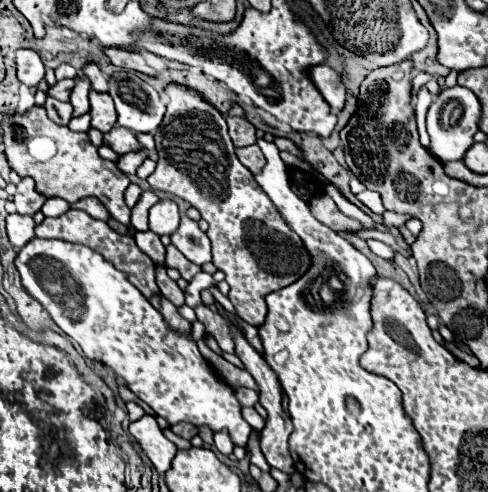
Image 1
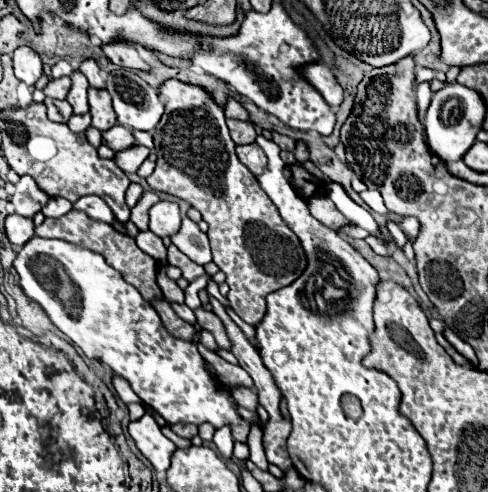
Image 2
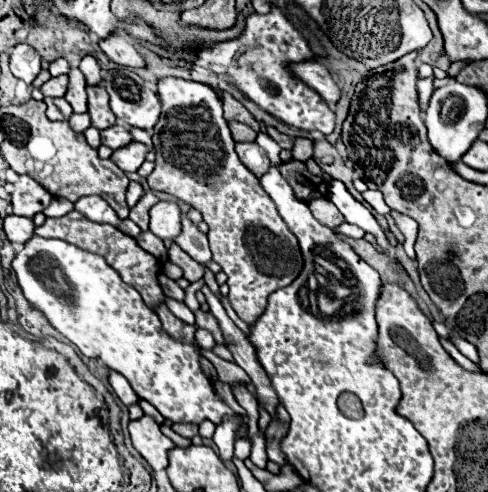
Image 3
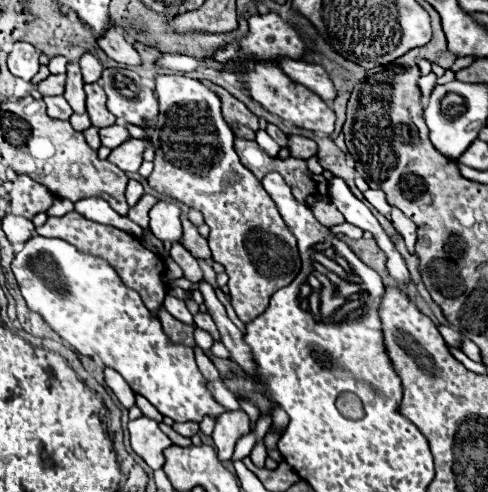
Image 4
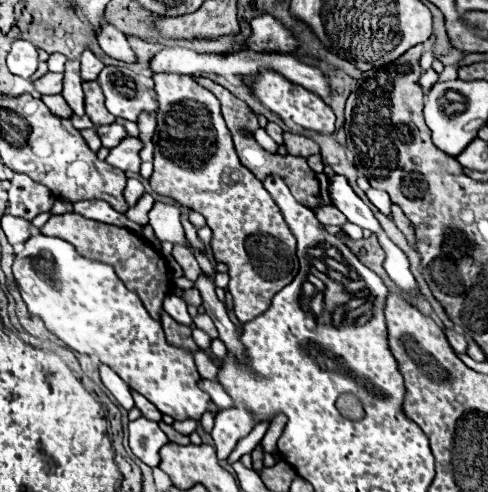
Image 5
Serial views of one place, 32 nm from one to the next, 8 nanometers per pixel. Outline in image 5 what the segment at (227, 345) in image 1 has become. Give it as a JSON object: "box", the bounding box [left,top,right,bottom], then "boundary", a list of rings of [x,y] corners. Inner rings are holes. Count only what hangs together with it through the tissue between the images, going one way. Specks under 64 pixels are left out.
{"box":[194,314,218,338],"boundary":[[[198,314],[198,316],[194,318],[194,324],[196,324],[196,328],[204,330],[210,338],[218,338],[216,326],[214,326],[214,322],[212,322],[212,318],[210,318],[208,314]]]}

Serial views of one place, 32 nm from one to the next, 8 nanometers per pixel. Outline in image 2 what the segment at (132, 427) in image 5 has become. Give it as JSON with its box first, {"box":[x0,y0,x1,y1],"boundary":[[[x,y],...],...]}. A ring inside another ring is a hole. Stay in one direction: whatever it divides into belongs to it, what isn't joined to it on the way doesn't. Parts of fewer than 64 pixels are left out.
{"box":[128,414,176,472],"boundary":[[[144,414],[140,420],[130,422],[128,432],[156,472],[164,472],[170,468],[170,458],[176,446],[160,432],[160,426],[150,414]]]}

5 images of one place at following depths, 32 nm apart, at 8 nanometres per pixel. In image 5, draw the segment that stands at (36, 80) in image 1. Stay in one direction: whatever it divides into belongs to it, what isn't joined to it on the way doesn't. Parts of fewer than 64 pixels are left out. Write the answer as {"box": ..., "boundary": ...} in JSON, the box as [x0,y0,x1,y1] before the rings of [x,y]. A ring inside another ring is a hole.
{"box":[8,40,38,78],"boundary":[[[16,40],[8,54],[8,70],[20,78],[30,78],[38,68],[38,50],[26,42]]]}

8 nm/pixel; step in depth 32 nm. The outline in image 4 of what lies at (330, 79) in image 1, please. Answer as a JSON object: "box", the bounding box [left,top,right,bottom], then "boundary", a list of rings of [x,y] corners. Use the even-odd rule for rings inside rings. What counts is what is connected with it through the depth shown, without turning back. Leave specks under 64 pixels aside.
{"box":[280,58,336,102],"boundary":[[[284,58],[280,60],[280,68],[292,76],[294,82],[304,84],[312,92],[316,92],[322,100],[332,102],[336,98],[336,88],[328,76],[328,72],[320,64],[308,64],[304,60],[290,60]]]}

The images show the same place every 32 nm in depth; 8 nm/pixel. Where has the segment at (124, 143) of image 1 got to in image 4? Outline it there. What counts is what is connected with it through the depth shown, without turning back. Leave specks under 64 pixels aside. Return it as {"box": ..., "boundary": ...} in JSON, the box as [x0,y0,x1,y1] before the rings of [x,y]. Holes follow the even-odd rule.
{"box":[100,124,130,148],"boundary":[[[112,124],[108,128],[102,128],[100,130],[100,138],[102,138],[102,144],[108,146],[108,148],[116,148],[120,144],[124,144],[124,140],[130,140],[130,134],[126,130],[126,126],[122,124]]]}

